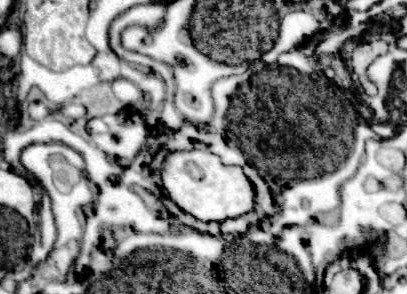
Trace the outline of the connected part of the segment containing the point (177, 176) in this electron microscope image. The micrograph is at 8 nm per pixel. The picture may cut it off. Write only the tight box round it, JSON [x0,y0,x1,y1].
[161,150,253,222]

